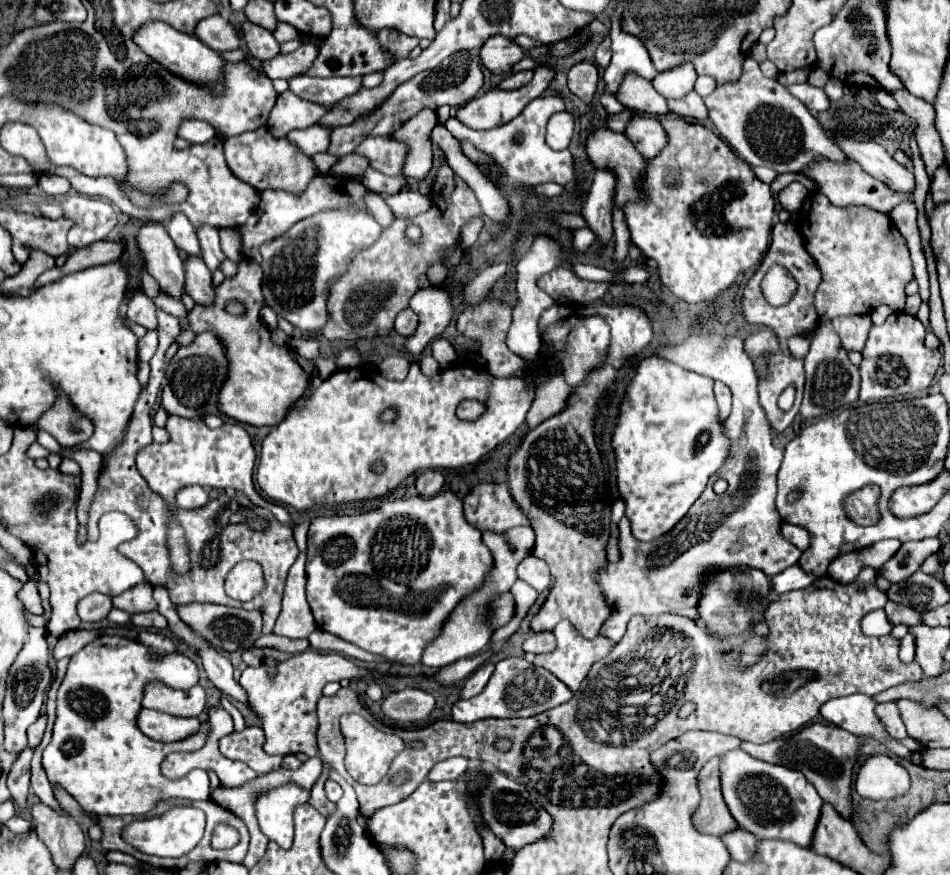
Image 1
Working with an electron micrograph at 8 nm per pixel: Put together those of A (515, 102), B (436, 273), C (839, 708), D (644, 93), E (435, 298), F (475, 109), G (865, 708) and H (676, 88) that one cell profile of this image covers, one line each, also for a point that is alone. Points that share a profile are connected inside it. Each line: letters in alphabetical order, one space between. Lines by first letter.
A F
B
C G
D
E
H

